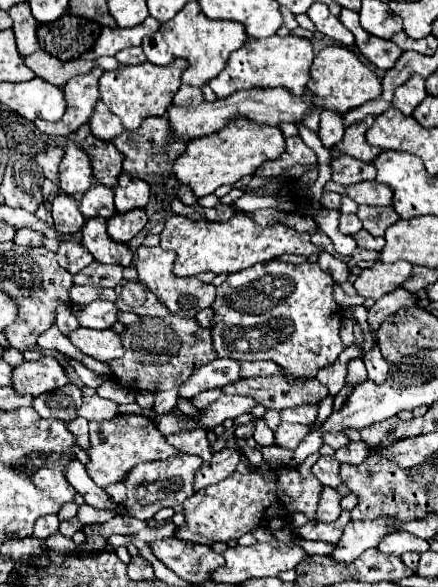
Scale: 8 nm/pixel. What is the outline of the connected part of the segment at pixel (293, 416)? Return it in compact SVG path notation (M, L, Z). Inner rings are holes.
M299 405L299 407L291 407L291 409L283 409L281 421L313 425L317 421L317 405Z

